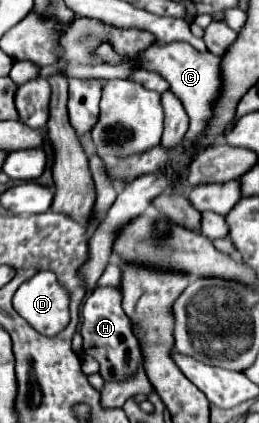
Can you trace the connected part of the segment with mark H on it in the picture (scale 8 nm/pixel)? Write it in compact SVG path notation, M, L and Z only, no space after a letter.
M98 286L84 302L82 302L82 326L80 332L84 336L84 352L94 356L100 362L100 374L104 380L124 378L132 374L140 362L138 340L132 332L132 322L122 310L122 294L116 286Z

